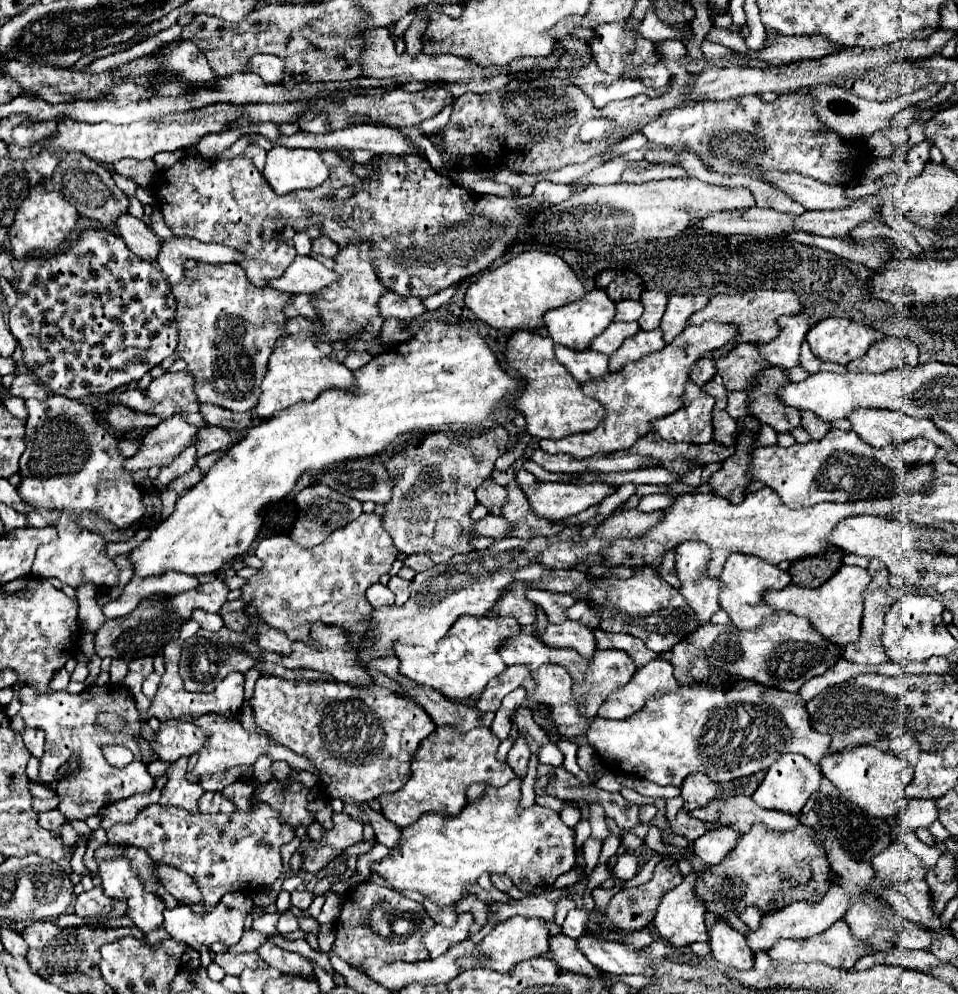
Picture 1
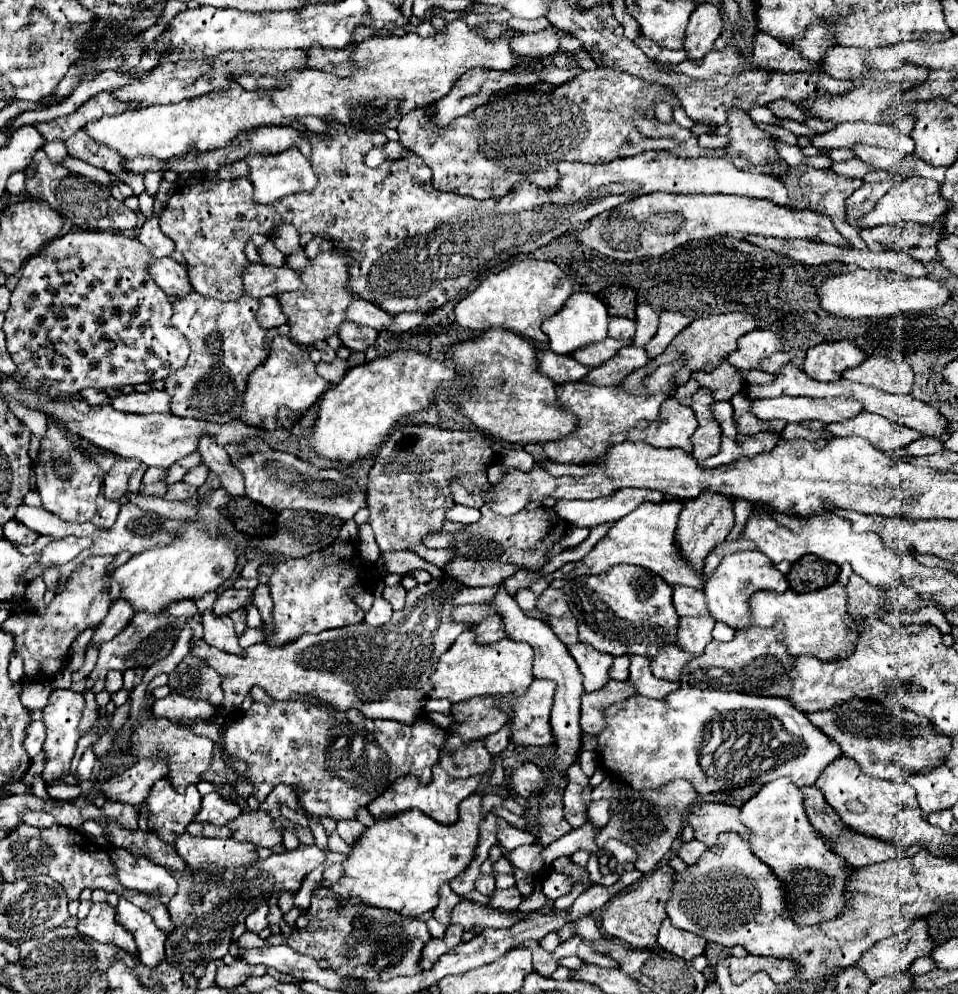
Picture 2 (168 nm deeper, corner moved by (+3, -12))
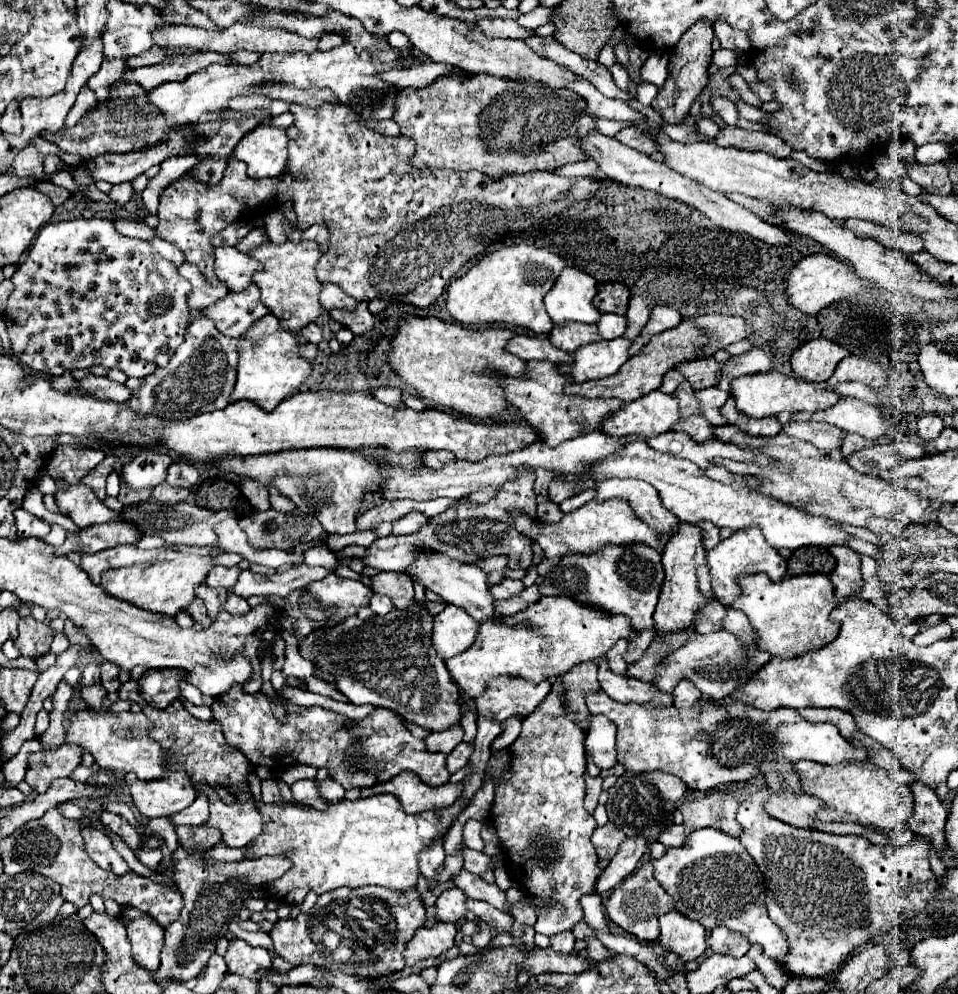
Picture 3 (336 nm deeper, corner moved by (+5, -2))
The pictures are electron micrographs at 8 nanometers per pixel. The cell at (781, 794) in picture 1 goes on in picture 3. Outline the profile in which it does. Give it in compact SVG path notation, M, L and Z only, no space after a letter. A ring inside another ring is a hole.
M766 788L750 794L738 806L736 820L744 828L740 834L740 842L762 870L764 884L768 884L768 916L782 928L784 936L790 942L790 952L786 954L786 962L782 964L782 968L786 968L794 976L822 978L838 970L846 962L848 954L868 944L870 938L890 932L898 924L900 916L906 916L914 910L918 912L926 904L926 900L934 896L938 884L928 864L930 852L926 840L914 838L906 846L874 846L866 838L854 834L838 836L826 832L806 832L776 818L770 818L770 814L764 810L764 800L768 796L770 794Z

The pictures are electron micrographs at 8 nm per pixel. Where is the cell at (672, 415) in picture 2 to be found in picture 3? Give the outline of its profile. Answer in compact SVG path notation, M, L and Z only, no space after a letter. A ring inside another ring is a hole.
M654 390L610 416L602 430L610 436L642 434L644 438L670 432L680 422L678 398L674 394L664 394Z

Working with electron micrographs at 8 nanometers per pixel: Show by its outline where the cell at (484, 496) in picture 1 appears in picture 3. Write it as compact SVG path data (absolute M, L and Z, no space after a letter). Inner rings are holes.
M428 450L428 456L424 456L424 464L430 468L442 468L442 464L456 462L456 456L446 450Z

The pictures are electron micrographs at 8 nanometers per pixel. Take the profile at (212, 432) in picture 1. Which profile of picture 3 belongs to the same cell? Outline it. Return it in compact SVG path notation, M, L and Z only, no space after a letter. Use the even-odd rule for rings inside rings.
M142 450L122 468L122 478L130 488L154 488L164 482L170 466L170 456L160 450Z

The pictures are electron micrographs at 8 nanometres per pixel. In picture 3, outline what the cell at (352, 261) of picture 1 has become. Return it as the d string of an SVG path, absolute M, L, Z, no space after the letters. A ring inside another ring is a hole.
M302 240L300 244L264 244L250 252L252 258L264 264L262 272L254 274L254 284L258 284L262 292L262 302L270 308L270 312L280 320L282 328L290 332L300 332L304 326L318 320L322 314L322 306L318 302L318 294L322 290L322 282L316 278L316 264L322 256L318 242Z

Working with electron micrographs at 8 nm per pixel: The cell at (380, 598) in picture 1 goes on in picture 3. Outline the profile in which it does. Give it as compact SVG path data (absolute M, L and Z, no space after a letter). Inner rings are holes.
M374 594L368 606L372 608L374 614L388 614L392 610L392 600L384 594Z

